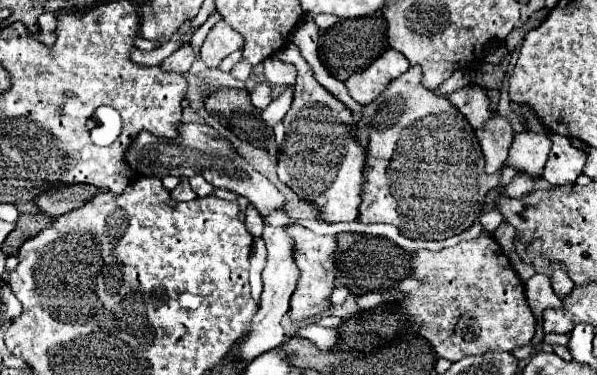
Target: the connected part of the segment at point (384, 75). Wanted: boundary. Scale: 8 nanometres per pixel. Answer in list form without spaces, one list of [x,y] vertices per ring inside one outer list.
[[[389,48],[369,68],[351,74],[345,80],[345,86],[355,102],[369,104],[387,88],[391,80],[407,72],[407,68],[409,68],[407,58],[401,52]]]

